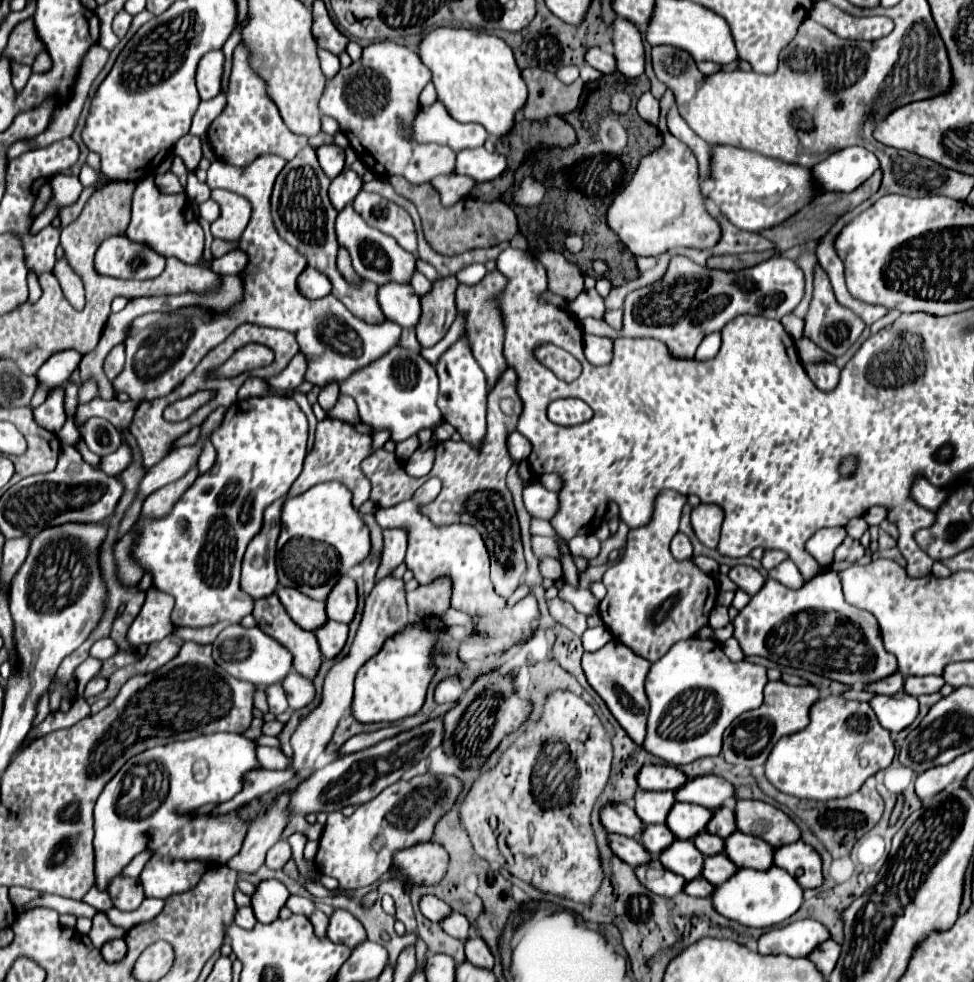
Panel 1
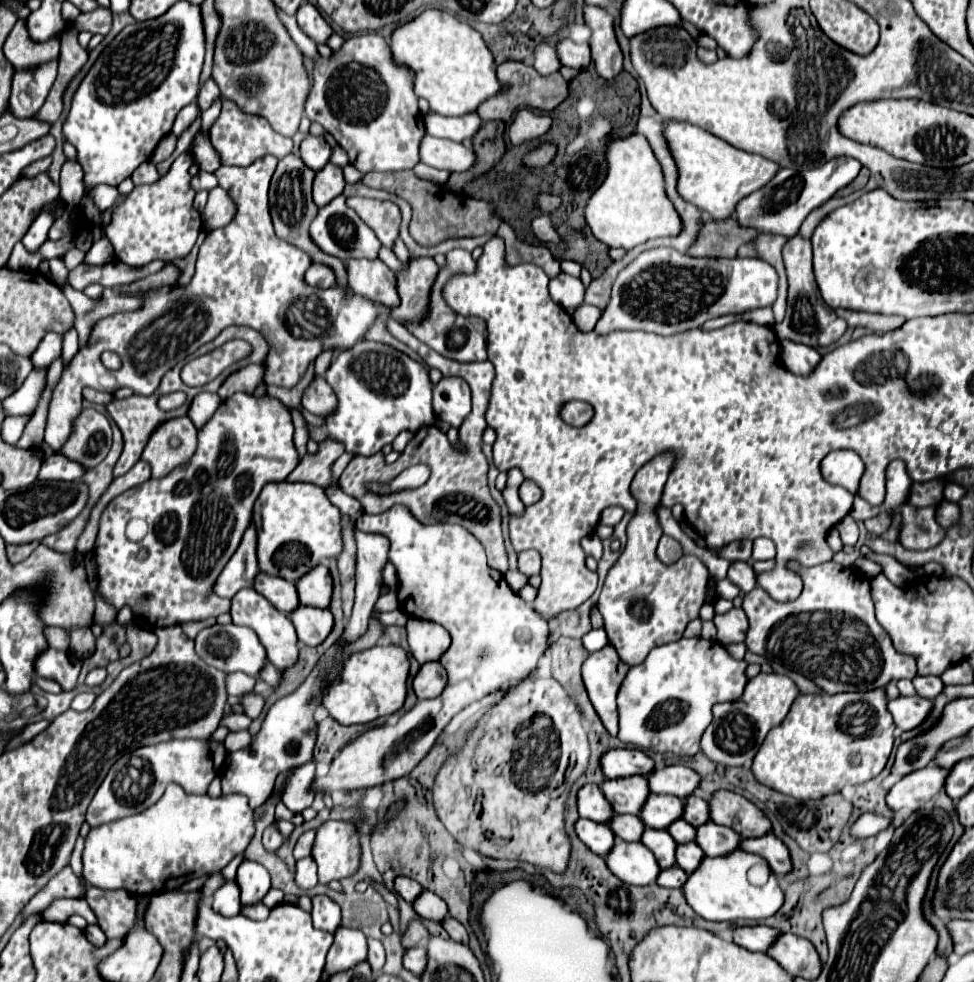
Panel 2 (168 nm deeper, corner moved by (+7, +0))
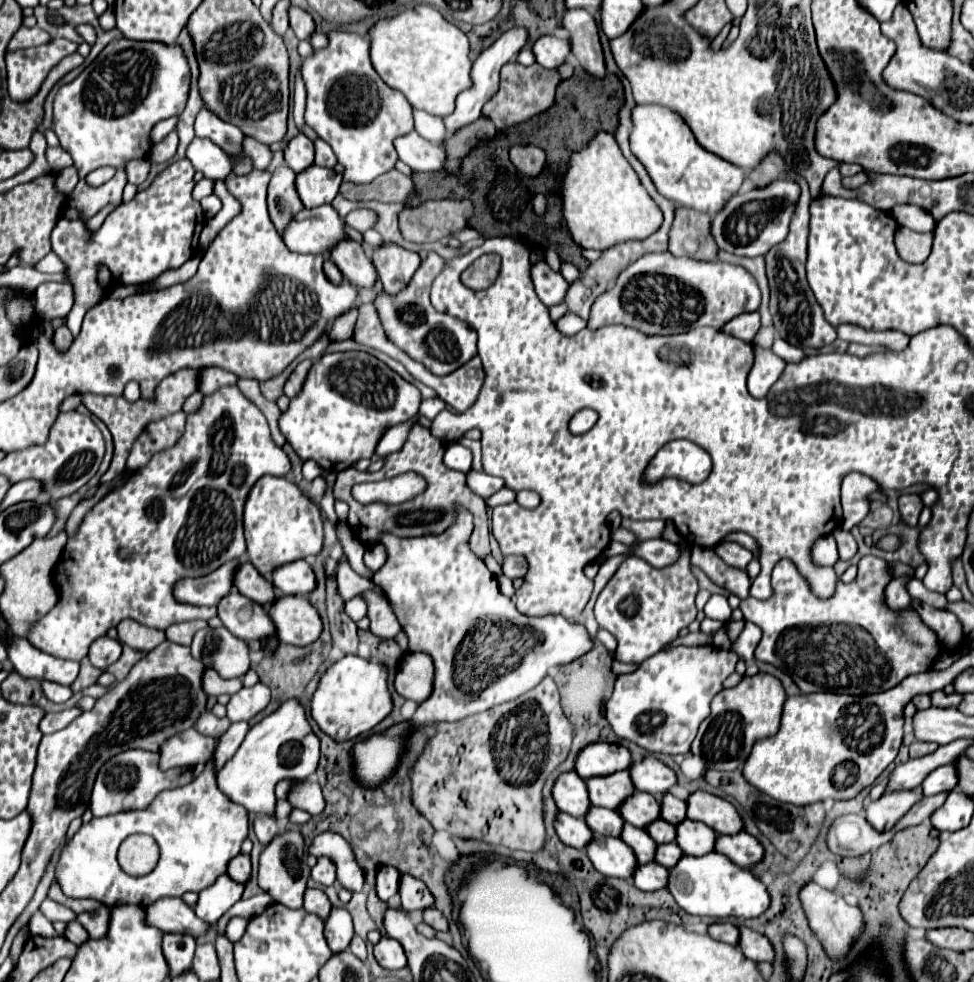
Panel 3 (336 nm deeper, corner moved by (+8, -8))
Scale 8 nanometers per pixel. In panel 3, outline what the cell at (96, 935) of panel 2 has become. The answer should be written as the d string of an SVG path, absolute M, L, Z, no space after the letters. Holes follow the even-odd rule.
M70 923L68 925L68 929L66 929L66 935L64 935L66 939L70 939L72 943L86 943L90 937L88 937L88 931L84 931L84 927L80 927L80 923Z

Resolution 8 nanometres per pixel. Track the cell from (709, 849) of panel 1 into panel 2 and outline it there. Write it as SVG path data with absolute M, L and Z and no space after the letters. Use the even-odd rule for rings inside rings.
M677 819L669 825L669 835L677 841L677 843L691 843L695 841L695 827L691 827L689 823L685 823L683 819Z

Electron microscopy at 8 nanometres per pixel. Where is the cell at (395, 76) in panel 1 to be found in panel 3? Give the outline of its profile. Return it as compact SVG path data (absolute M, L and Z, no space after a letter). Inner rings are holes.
M346 31L328 33L328 47L314 51L314 55L304 59L304 83L308 91L306 101L306 123L324 139L336 153L338 163L344 165L344 179L352 183L370 183L378 175L384 175L394 169L398 155L392 147L394 139L400 135L408 135L414 129L412 121L412 105L404 97L404 93L388 87L370 61L370 41Z

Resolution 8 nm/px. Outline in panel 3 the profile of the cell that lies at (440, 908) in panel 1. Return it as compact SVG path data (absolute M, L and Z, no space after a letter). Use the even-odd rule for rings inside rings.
M380 867L376 875L376 893L382 901L398 895L400 889L400 873L394 867Z

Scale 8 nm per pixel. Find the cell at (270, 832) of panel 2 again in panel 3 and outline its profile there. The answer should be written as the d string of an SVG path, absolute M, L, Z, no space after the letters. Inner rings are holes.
M260 815L254 821L254 833L262 845L268 845L272 841L272 835L284 831L288 822L288 819L274 819L270 815Z

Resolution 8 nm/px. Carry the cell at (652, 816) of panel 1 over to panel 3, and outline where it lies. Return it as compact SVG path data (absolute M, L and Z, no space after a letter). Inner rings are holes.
M618 771L606 777L592 777L588 779L586 785L592 805L614 809L614 811L618 811L620 803L624 803L624 799L628 799L628 795L636 791L632 787L632 779L628 771Z

